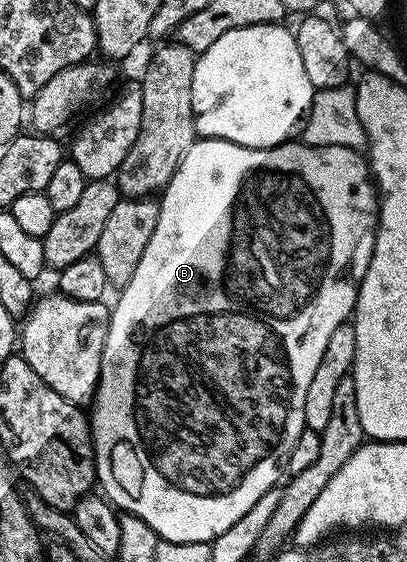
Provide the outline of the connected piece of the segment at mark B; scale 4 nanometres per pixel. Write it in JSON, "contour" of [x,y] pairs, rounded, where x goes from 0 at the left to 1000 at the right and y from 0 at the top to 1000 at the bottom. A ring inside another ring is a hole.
{"contour":[[[486,246],[459,265],[450,286],[440,286],[440,301],[420,315],[420,322],[405,338],[393,342],[391,393],[381,400],[381,415],[371,415],[371,429],[361,429],[361,443],[351,443],[351,457],[342,457],[342,472],[332,472],[332,486],[322,491],[322,500],[302,512],[295,512],[287,541],[275,541],[268,555],[268,584],[263,585],[263,607],[253,607],[253,642],[243,657],[243,678],[238,680],[238,698],[229,701],[224,730],[216,733],[219,769],[229,779],[229,819],[238,836],[238,859],[246,879],[256,881],[290,911],[327,916],[349,931],[364,934],[388,956],[388,961],[408,959],[432,966],[457,966],[459,963],[489,963],[491,966],[521,966],[536,945],[568,941],[577,927],[636,884],[646,884],[651,874],[668,874],[683,865],[681,851],[695,845],[700,815],[715,806],[725,785],[735,785],[735,770],[744,770],[754,762],[744,742],[744,721],[754,714],[754,692],[764,687],[764,671],[774,671],[774,657],[784,657],[784,642],[794,642],[794,628],[803,621],[803,605],[833,578],[860,573],[867,559],[867,544],[882,521],[882,507],[902,486],[902,472],[912,472],[912,450],[921,443],[921,422],[926,420],[926,379],[931,374],[931,349],[926,329],[916,322],[916,306],[907,301],[899,278],[885,267],[865,262],[835,262],[813,258],[811,262],[759,262],[747,251],[713,251],[688,254],[683,262],[649,262],[627,265],[624,262],[590,262],[555,247],[496,247]]]}

